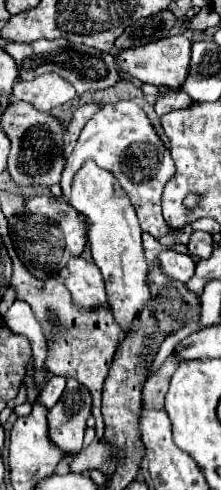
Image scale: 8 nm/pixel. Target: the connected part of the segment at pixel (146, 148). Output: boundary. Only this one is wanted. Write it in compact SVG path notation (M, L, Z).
M133 101L109 103L103 109L99 109L95 113L95 117L91 117L87 121L71 157L67 159L65 171L63 171L61 201L69 203L71 181L75 177L75 173L79 171L79 167L83 167L83 161L89 161L89 159L93 159L99 167L111 171L115 175L115 179L121 183L121 187L125 189L125 193L129 195L129 201L133 203L133 207L137 211L143 233L149 233L155 239L161 239L165 235L177 235L177 231L171 229L161 215L161 193L163 193L167 181L171 181L171 177L175 173L175 161L173 161L169 149L159 139L149 117L137 103L133 103Z

